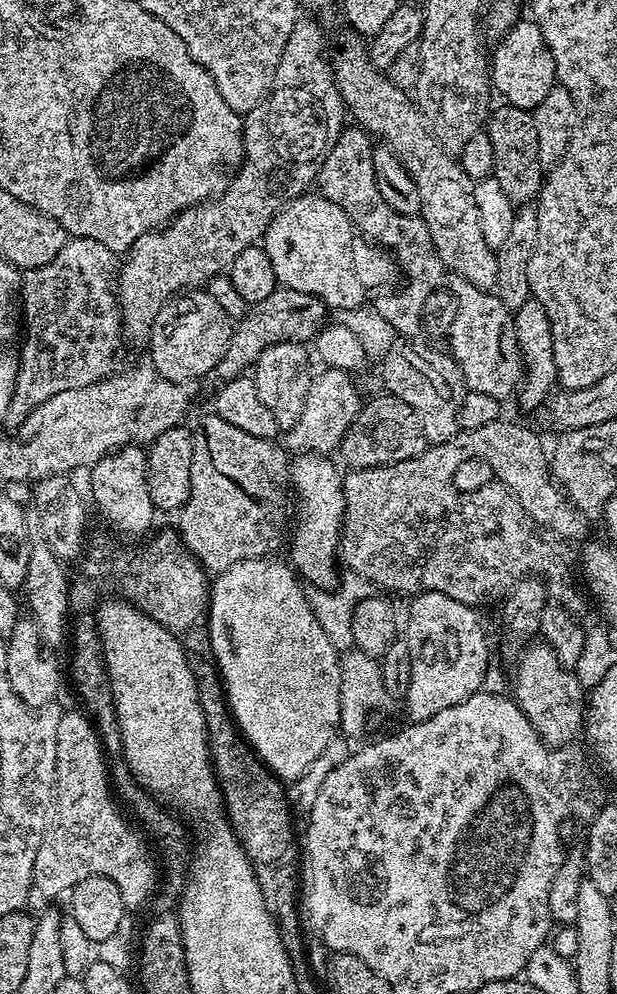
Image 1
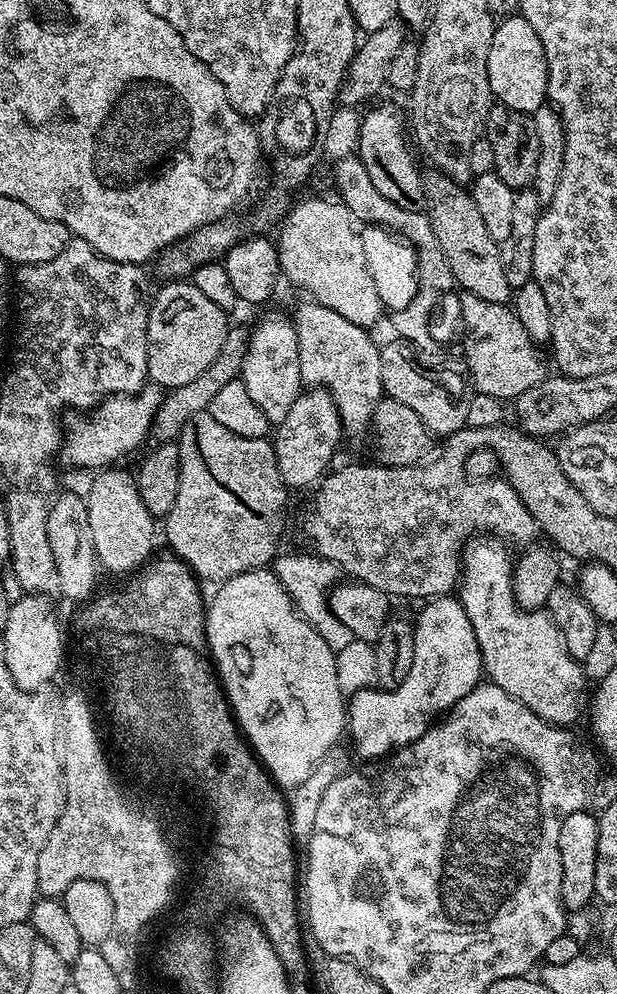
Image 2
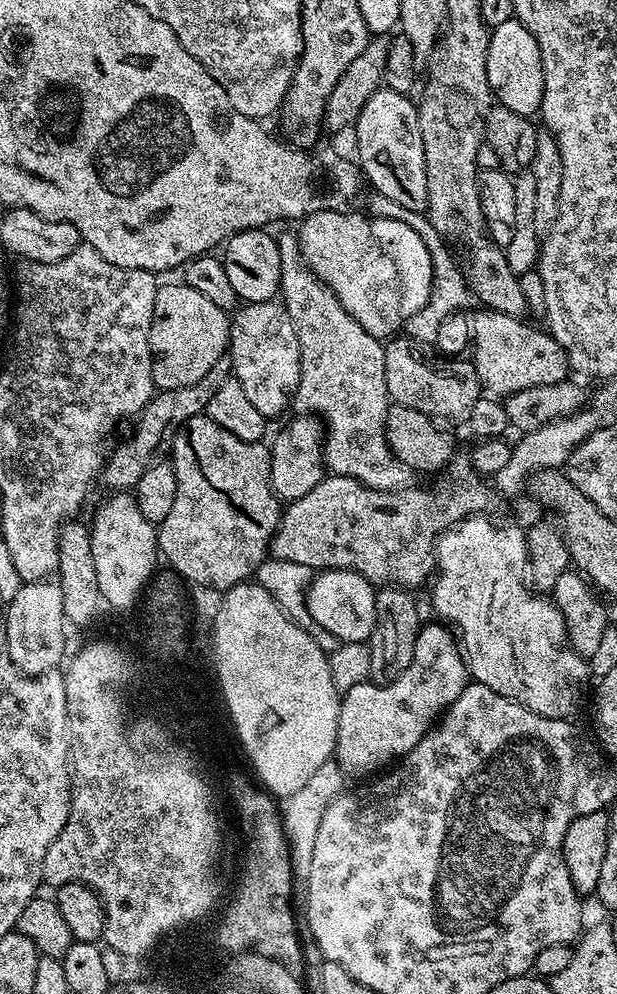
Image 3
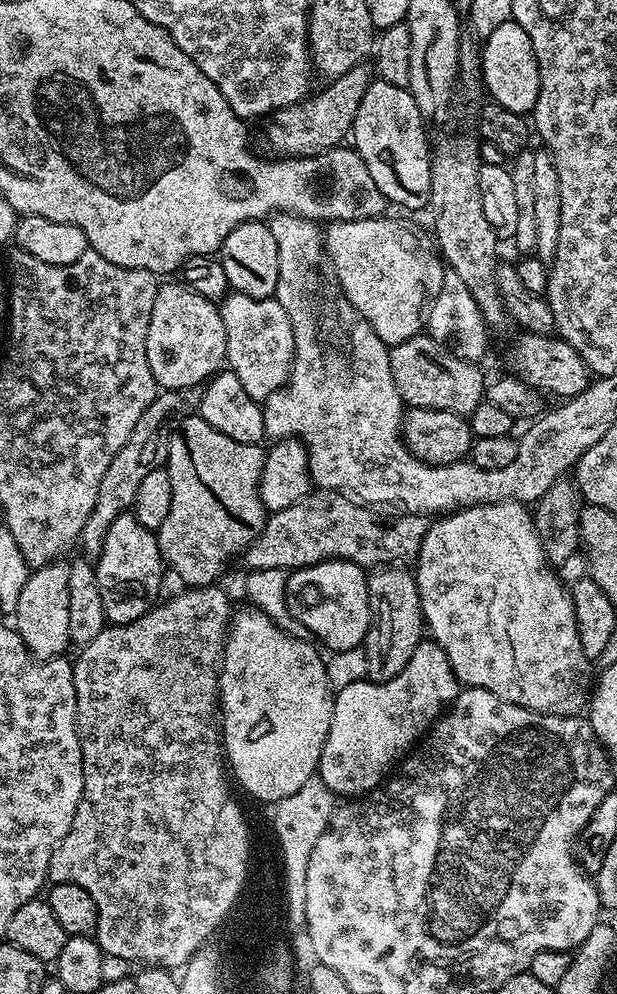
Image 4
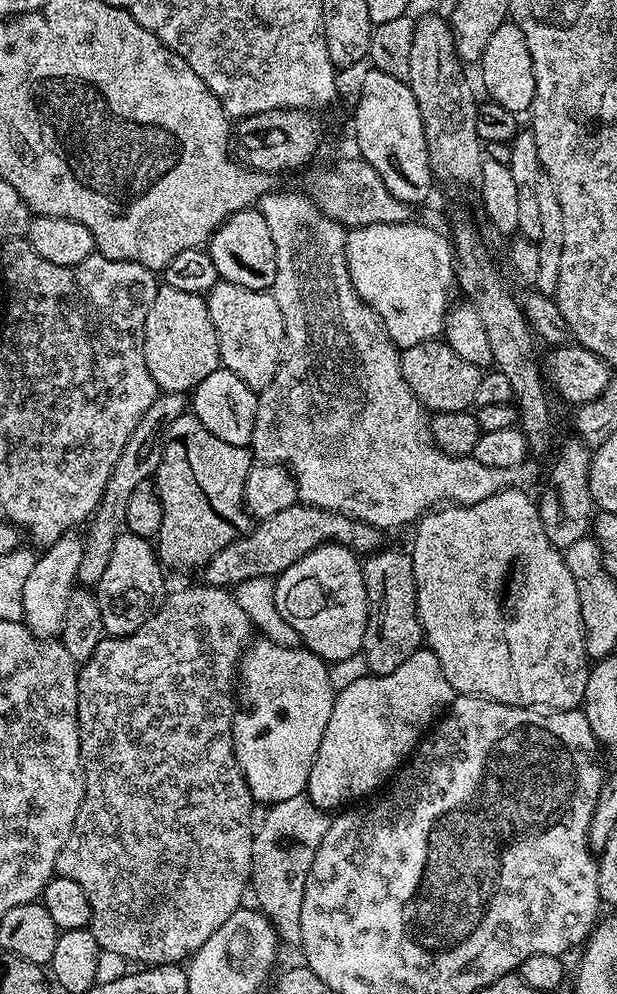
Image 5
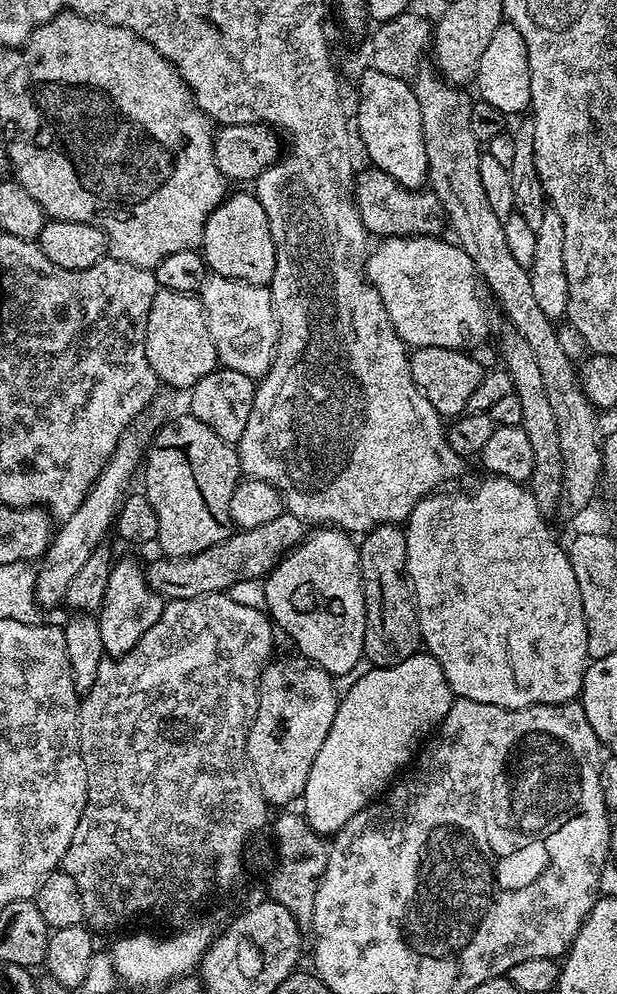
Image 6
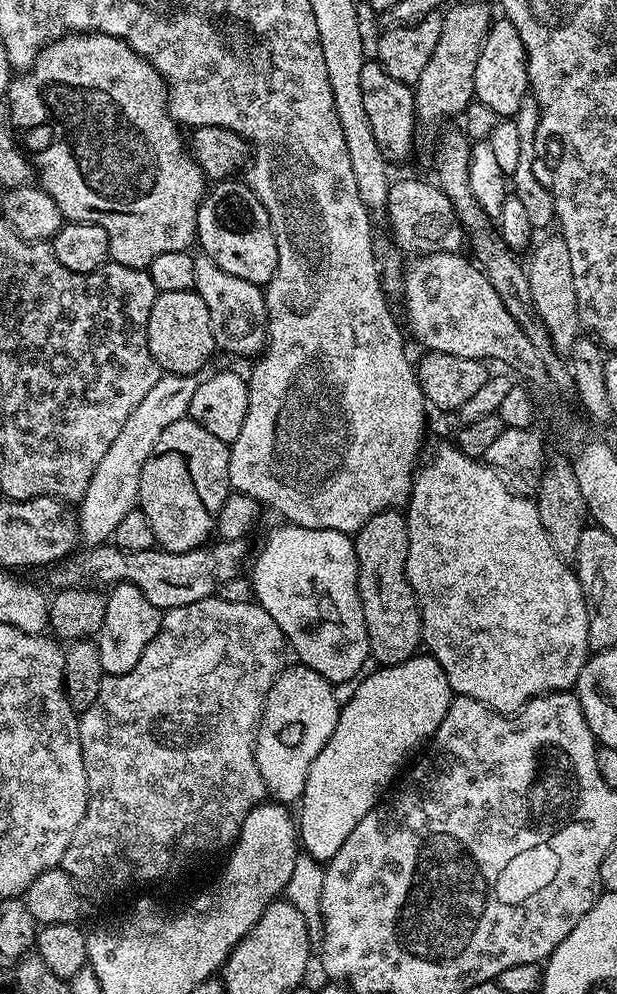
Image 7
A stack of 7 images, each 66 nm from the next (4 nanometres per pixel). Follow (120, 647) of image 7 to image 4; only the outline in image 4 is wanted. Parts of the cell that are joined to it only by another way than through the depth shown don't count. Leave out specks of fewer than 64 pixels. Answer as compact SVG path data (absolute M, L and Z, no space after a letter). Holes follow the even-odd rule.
M131 511L123 512L114 518L114 522L110 522L110 530L106 530L100 557L94 561L94 567L104 618L109 625L134 622L156 607L161 599L160 583L164 580L166 565L160 555L160 541L157 533L142 526Z

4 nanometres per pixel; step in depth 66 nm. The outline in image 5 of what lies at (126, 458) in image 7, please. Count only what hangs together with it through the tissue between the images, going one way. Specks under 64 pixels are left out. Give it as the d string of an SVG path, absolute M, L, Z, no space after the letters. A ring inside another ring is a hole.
M76 534L62 537L58 542L47 545L43 554L37 555L34 568L27 575L26 586L22 593L23 623L35 636L41 638L59 637L66 616L67 602L73 589L77 587L78 562L84 557L83 539Z

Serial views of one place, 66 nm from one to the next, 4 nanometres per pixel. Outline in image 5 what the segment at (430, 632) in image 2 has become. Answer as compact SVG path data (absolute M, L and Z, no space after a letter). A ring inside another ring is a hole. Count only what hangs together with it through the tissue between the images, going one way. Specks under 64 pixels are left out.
M421 646L414 654L410 654L410 658L406 658L406 662L402 662L402 666L398 666L398 670L394 670L390 674L382 674L381 676L366 675L358 678L356 682L336 692L336 701L330 710L330 722L326 722L326 734L322 734L322 746L318 746L318 754L314 758L314 766L310 770L310 778L308 779L308 787L306 795L312 800L313 805L321 810L328 808L336 808L332 810L340 810L345 806L351 805L353 802L360 802L363 796L371 797L375 788L383 789L385 785L393 779L394 773L411 757L416 750L416 745L424 739L426 733L435 725L436 721L448 711L448 707L452 704L454 693L450 682L446 682L446 674L442 674L442 666L438 662L438 658L432 652L431 648Z

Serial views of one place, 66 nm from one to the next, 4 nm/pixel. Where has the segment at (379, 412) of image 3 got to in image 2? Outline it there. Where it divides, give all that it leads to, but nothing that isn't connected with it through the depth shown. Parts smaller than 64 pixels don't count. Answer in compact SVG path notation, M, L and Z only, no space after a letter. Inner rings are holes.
M315 302L307 303L298 305L294 315L304 384L323 386L331 394L349 437L360 436L363 432L365 435L376 404L384 396L380 348L365 329L342 318L342 314Z

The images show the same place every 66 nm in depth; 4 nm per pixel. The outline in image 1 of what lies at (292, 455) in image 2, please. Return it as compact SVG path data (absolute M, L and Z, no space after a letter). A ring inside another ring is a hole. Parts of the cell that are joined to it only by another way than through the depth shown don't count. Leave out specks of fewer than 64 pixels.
M325 367L324 372L317 371L310 382L310 390L306 390L306 406L302 406L302 414L293 428L287 429L282 436L282 444L292 454L332 454L337 451L342 438L348 433L348 425L361 410L362 399L356 389L353 373L345 372L342 368Z

